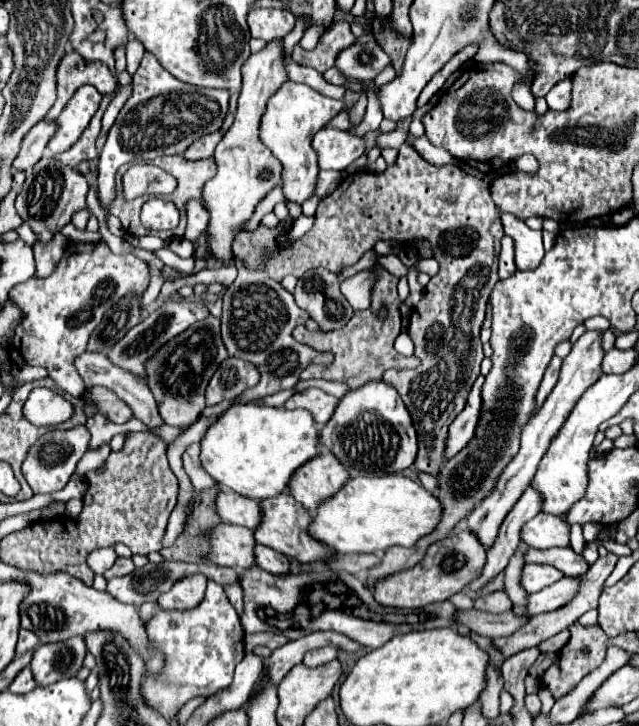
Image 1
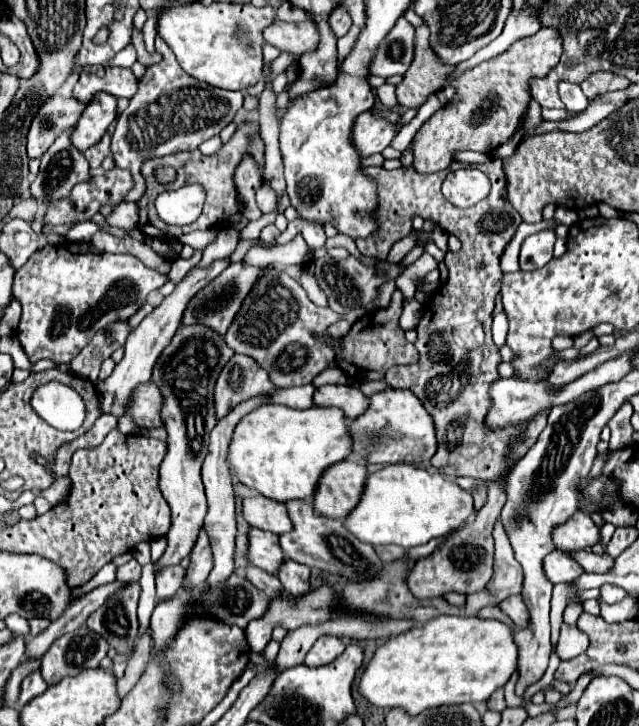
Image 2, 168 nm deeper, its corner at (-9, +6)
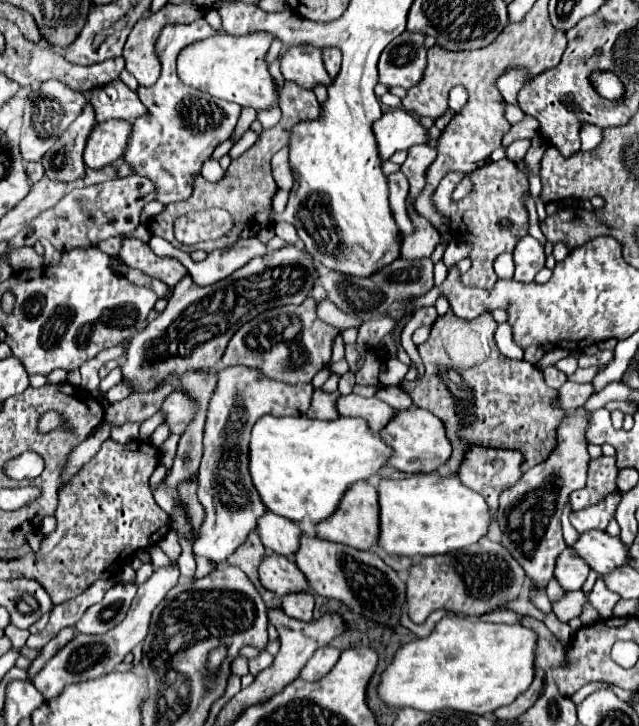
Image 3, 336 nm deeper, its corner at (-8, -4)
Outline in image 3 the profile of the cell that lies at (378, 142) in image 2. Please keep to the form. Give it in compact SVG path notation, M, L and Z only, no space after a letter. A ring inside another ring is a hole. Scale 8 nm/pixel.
M402 108L384 112L382 118L374 122L372 130L382 160L388 160L398 150L408 150L412 144L424 144L428 138L418 118Z

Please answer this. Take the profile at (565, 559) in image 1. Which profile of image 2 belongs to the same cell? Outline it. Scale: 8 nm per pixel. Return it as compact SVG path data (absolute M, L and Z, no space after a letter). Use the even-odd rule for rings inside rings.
M569 552L583 568L585 572L597 572L597 574L605 574L613 568L615 560L609 558L609 554L593 554L593 552Z

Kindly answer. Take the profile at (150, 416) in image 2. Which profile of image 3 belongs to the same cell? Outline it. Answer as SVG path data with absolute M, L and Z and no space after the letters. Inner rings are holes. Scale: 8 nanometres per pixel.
M174 390L166 396L166 400L160 406L160 412L164 412L164 424L168 424L172 434L181 435L198 411L198 404L194 404L184 392Z

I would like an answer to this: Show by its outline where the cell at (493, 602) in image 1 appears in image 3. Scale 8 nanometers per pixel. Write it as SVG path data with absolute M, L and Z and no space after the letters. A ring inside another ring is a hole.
M522 616L520 618L520 624L534 630L536 636L538 636L538 652L536 652L536 664L538 668L542 670L548 670L548 668L554 668L554 666L560 666L564 662L564 646L550 634L550 630L546 628L544 622L532 618L532 616Z

